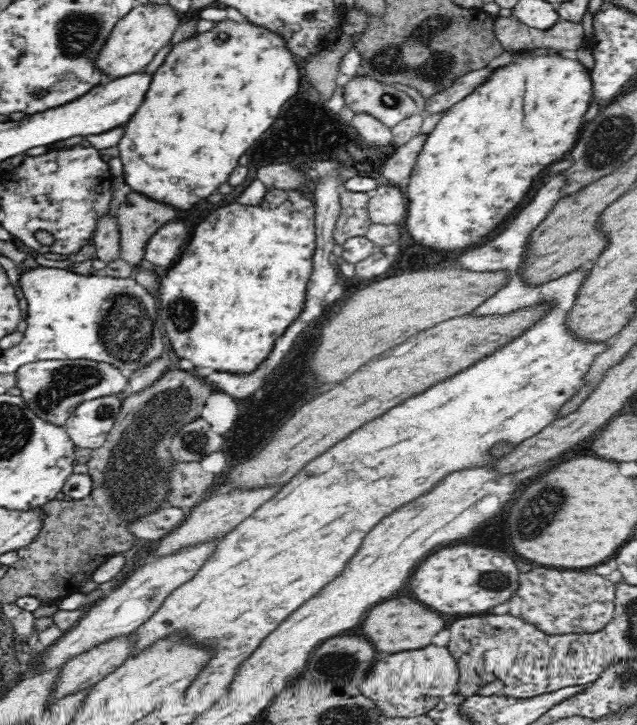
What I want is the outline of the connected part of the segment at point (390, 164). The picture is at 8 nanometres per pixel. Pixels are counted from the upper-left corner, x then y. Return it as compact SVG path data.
M420 132L406 144L397 147L393 154L388 157L381 169L384 178L389 180L389 184L402 186L407 182L426 138L427 135Z

